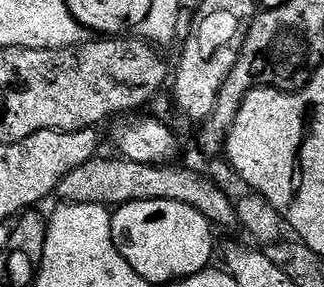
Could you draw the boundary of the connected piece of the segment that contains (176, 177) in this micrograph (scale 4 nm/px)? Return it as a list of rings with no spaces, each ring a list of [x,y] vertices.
[[[98,156],[81,164],[73,172],[69,172],[58,184],[55,194],[64,203],[99,204],[106,208],[147,200],[175,200],[195,208],[214,227],[236,229],[240,225],[234,199],[231,200],[217,183],[195,170],[176,166],[175,164],[145,165],[129,159],[113,160]]]

